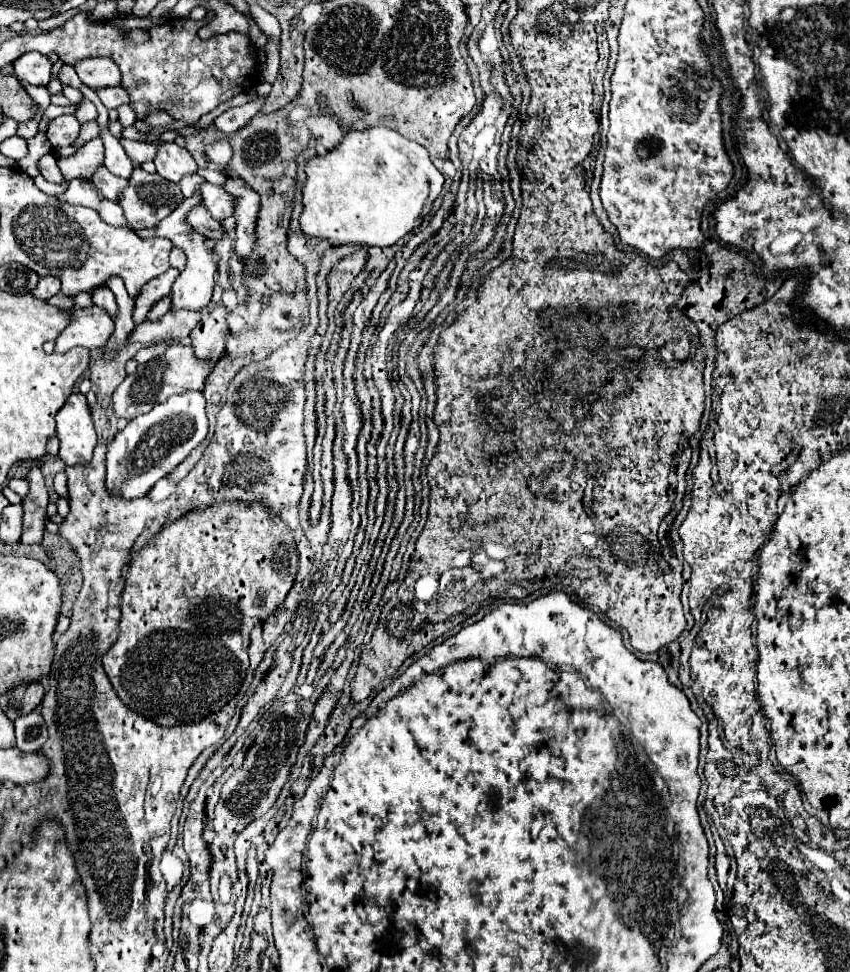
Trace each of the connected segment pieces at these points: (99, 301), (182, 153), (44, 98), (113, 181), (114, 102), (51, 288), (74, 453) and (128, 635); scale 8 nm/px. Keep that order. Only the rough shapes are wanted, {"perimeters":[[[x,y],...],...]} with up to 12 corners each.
{"perimeters":[[[107,286],[97,288],[93,302],[117,316],[117,302]],[[175,142],[159,144],[153,162],[169,182],[197,172],[193,156]],[[21,86],[31,94],[31,98],[46,109],[51,104],[51,92],[47,86]],[[105,166],[91,182],[105,198],[119,200],[129,180],[111,174]],[[123,86],[101,88],[97,96],[105,108],[129,104]],[[45,276],[31,292],[39,300],[49,300],[59,292],[59,278]],[[85,396],[55,420],[65,466],[89,462],[97,434]],[[261,502],[127,564],[113,690],[159,726],[237,696],[299,554]]]}

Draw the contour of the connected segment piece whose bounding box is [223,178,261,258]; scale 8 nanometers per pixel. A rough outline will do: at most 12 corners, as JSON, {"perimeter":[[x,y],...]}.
{"perimeter":[[227,178],[237,196],[235,252],[247,258],[255,246],[259,194]]}

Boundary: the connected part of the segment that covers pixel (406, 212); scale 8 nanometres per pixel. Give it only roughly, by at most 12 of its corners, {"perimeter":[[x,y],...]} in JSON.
{"perimeter":[[377,126],[309,160],[301,230],[393,246],[443,174]]}

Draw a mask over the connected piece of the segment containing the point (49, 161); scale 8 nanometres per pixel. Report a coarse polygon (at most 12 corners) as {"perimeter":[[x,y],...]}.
{"perimeter":[[45,154],[37,168],[47,182],[61,184],[57,158]]}

